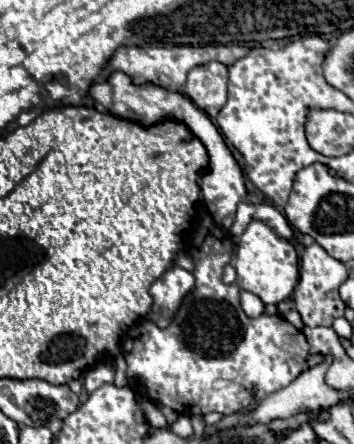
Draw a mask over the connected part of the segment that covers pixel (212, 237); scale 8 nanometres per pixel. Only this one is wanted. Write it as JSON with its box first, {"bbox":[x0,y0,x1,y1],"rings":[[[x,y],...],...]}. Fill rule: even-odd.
{"bbox":[122,211,322,415],"rings":[[[206,211],[200,213],[198,225],[192,227],[192,231],[190,231],[190,237],[188,237],[188,253],[192,255],[194,265],[196,265],[196,267],[194,267],[196,289],[194,289],[190,295],[186,295],[186,299],[184,299],[182,307],[180,307],[180,311],[174,315],[174,319],[170,321],[170,325],[168,325],[166,329],[160,329],[160,327],[156,327],[152,321],[142,319],[142,321],[138,321],[136,325],[132,325],[132,327],[128,329],[126,337],[124,337],[124,341],[122,341],[122,353],[124,353],[126,363],[128,363],[128,377],[130,377],[130,375],[136,377],[140,389],[144,391],[144,395],[146,395],[152,403],[162,403],[162,405],[174,409],[174,411],[180,413],[180,415],[206,415],[206,413],[212,413],[212,411],[218,411],[218,413],[226,415],[226,413],[242,411],[242,409],[246,409],[246,407],[252,405],[252,403],[260,403],[260,401],[262,401],[264,397],[268,397],[270,393],[274,393],[274,391],[286,387],[288,383],[292,383],[304,369],[308,369],[308,367],[312,367],[312,365],[316,365],[316,363],[322,361],[322,355],[310,355],[310,345],[308,345],[306,337],[302,335],[302,331],[298,331],[294,325],[290,325],[284,317],[280,317],[280,315],[260,315],[258,319],[250,319],[250,317],[242,311],[242,307],[240,307],[240,295],[238,295],[238,293],[240,293],[240,287],[238,287],[236,283],[226,285],[226,283],[222,281],[224,267],[226,267],[226,265],[232,261],[232,257],[234,257],[234,237],[230,235],[230,231],[218,227]],[[250,385],[256,387],[254,397],[248,393],[248,387],[250,387]]]}

